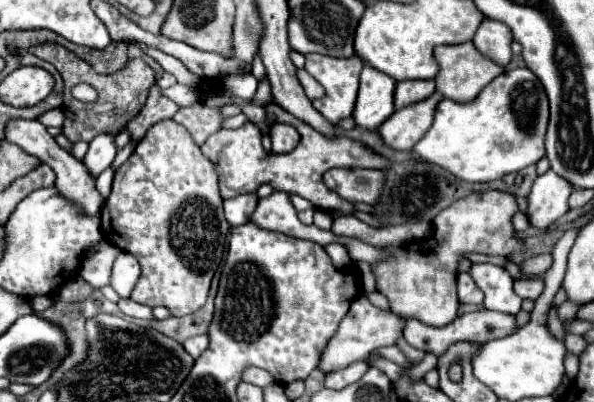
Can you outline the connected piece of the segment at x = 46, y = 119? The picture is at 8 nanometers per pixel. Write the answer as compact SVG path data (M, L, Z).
M62 108L52 109L42 114L38 121L40 121L46 128L59 127L61 128L64 123L65 115L61 110Z

